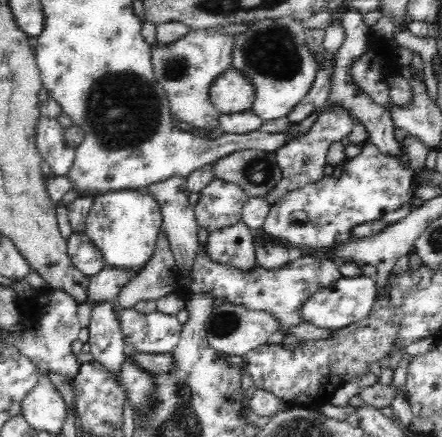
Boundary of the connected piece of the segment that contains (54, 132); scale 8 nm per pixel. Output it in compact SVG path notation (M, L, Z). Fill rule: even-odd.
M40 116L35 128L35 141L42 160L50 164L50 176L67 177L73 167L74 149L68 149L64 128L57 118L43 119Z

